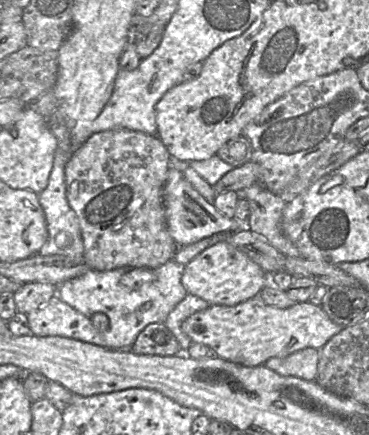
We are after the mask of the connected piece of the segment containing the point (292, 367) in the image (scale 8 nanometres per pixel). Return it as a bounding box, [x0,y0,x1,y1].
[263,348,319,381]

